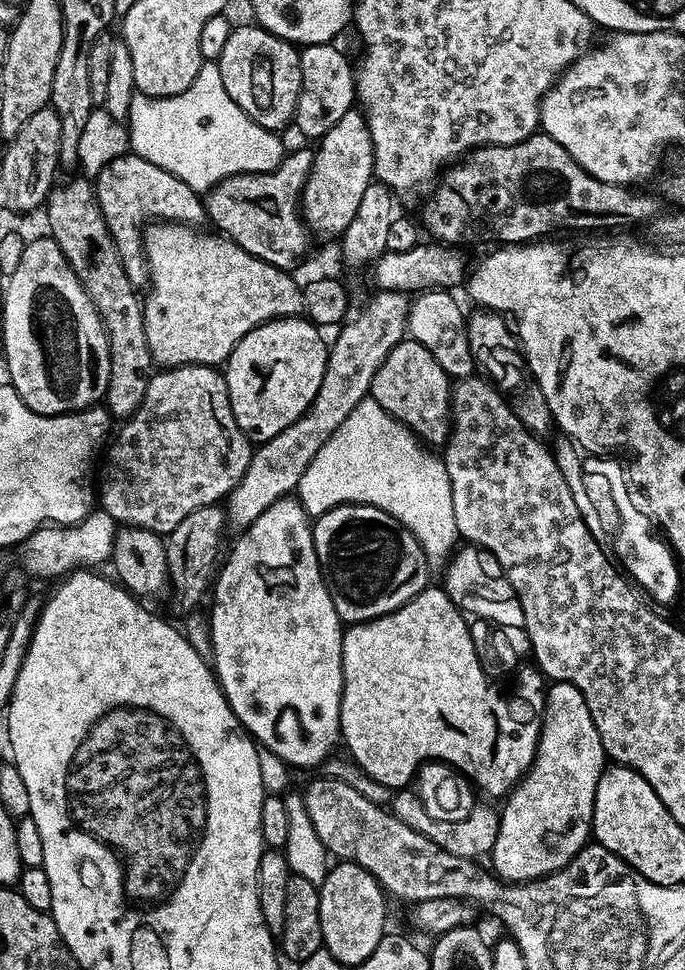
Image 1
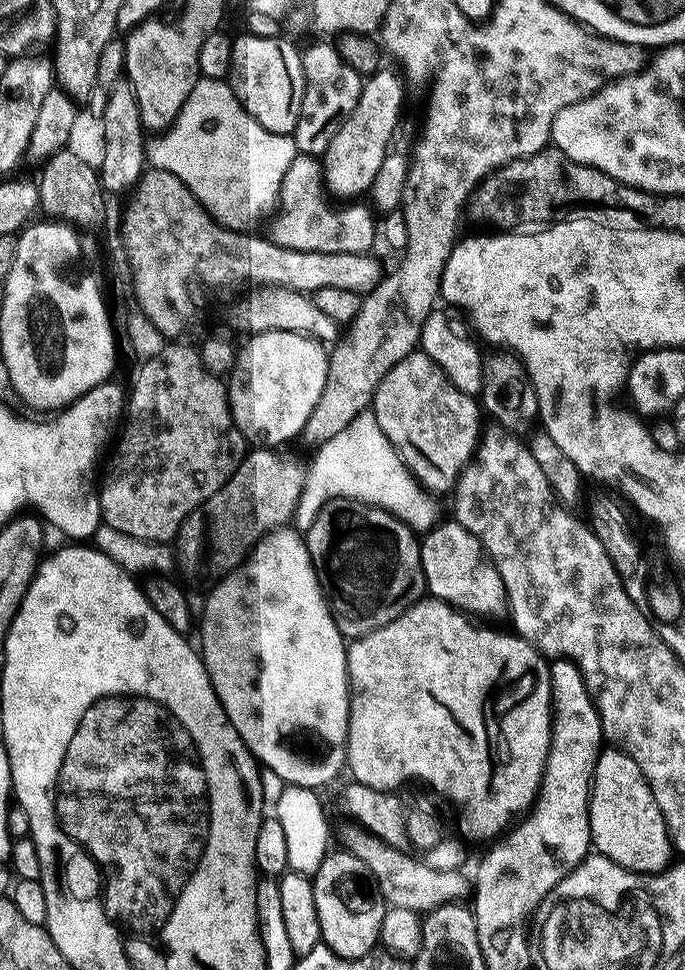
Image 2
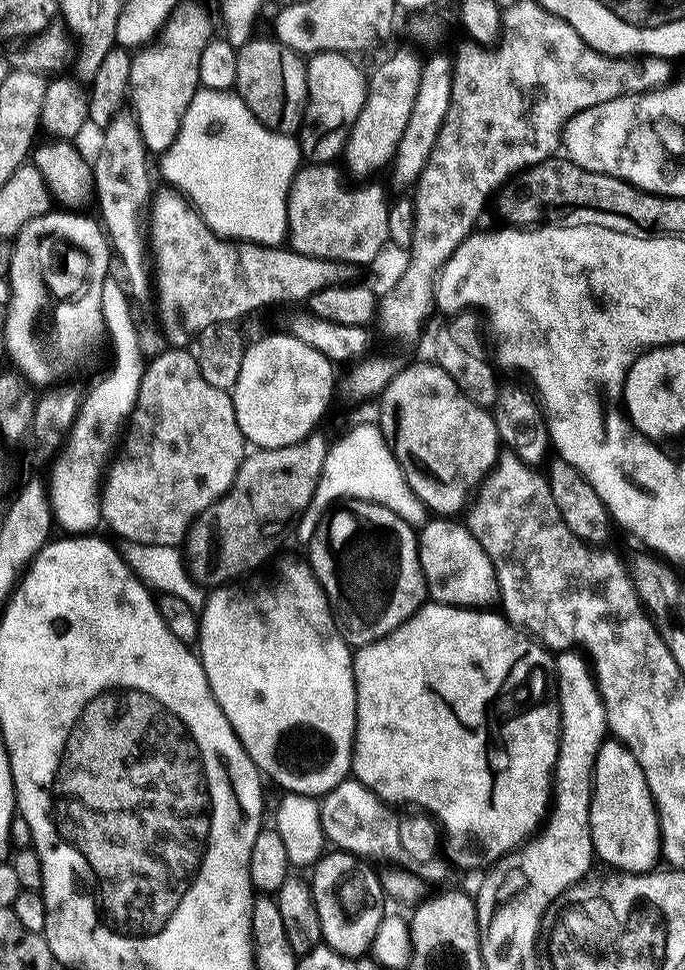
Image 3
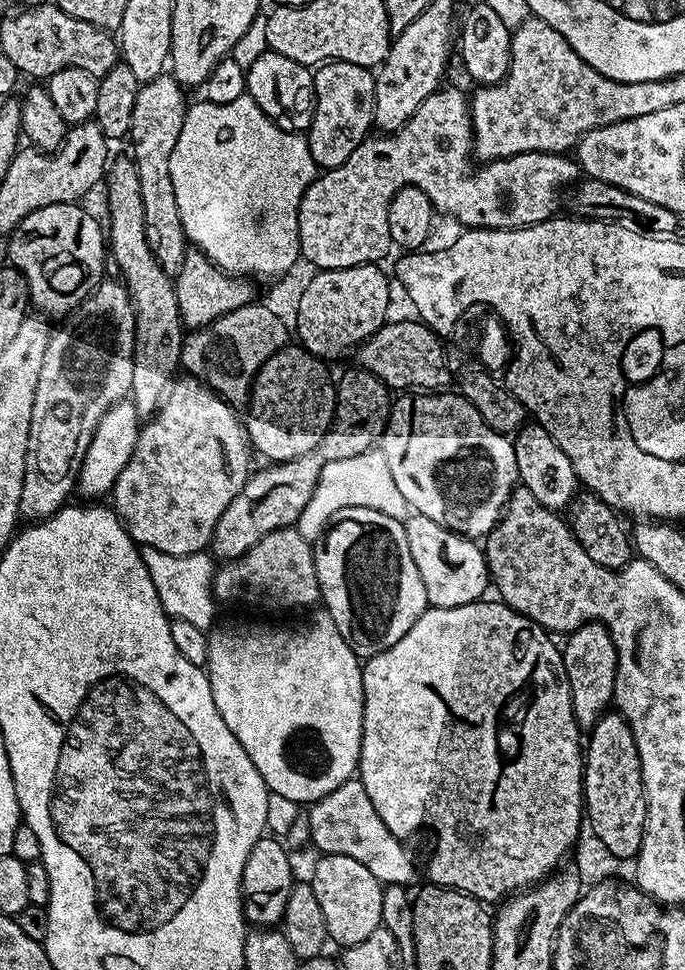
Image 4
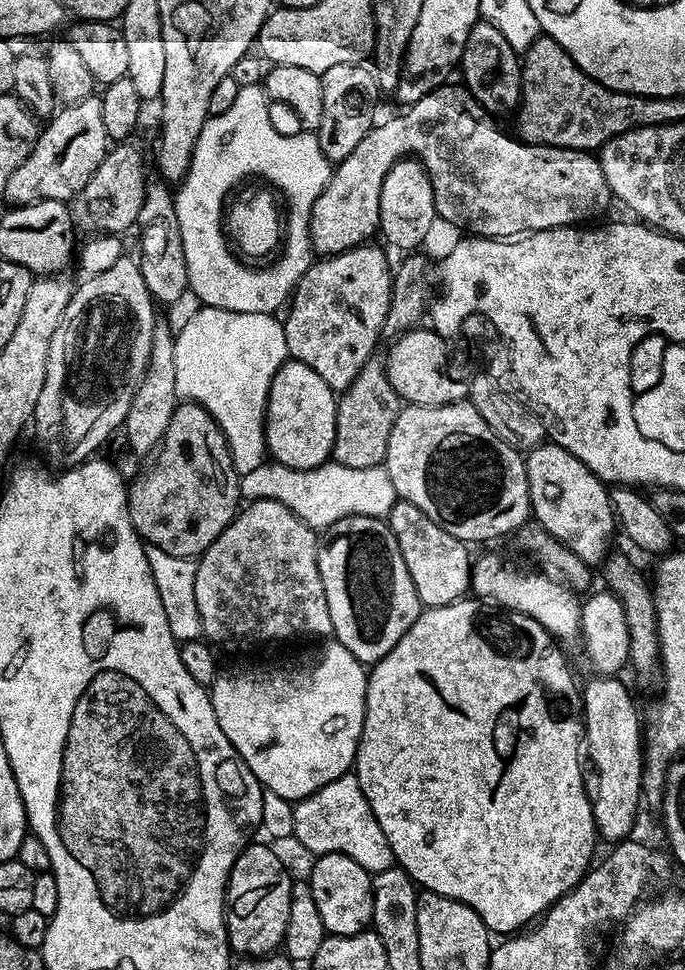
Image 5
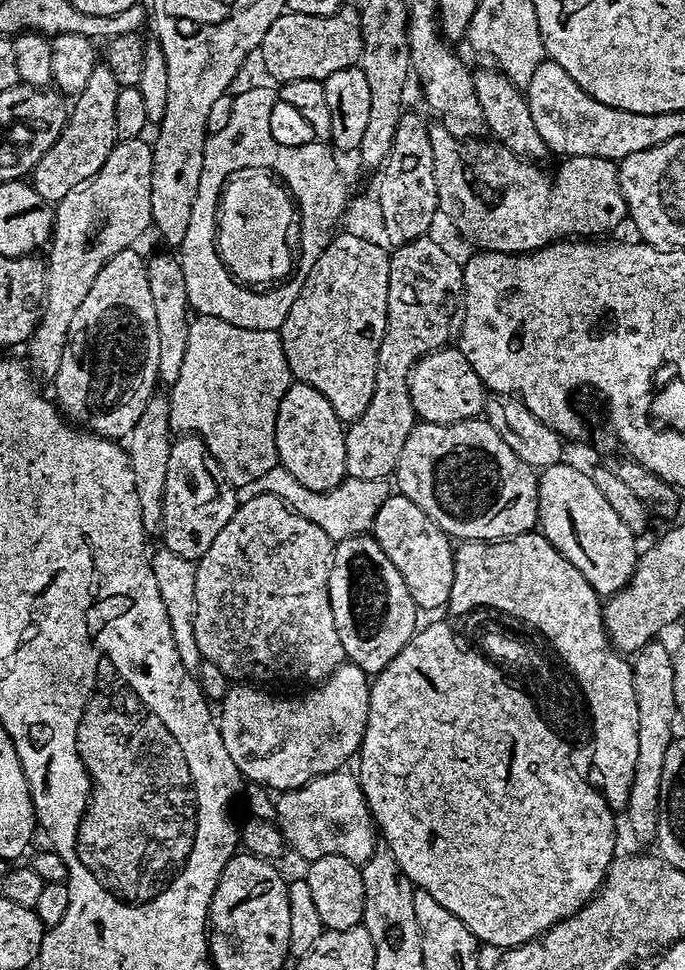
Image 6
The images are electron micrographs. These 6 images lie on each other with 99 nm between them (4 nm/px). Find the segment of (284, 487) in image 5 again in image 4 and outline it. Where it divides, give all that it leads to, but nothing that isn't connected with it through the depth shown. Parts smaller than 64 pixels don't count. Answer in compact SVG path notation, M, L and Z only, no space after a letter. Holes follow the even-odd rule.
M373 450L354 454L354 458L342 458L338 462L330 462L320 471L312 497L296 519L294 527L300 531L302 538L314 542L324 533L328 520L335 512L346 506L366 506L370 510L378 510L382 514L390 514L390 518L405 521L410 515L406 498L398 491L398 485L390 474L390 466L386 466L383 451Z

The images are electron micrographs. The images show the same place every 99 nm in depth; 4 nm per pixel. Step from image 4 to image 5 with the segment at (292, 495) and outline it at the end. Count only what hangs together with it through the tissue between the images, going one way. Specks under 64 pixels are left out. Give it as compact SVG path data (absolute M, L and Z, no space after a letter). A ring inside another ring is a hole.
M379 358L367 360L358 372L358 378L354 378L336 405L336 441L331 459L354 470L381 467L390 446L390 432L394 430L401 407L400 395L394 386L390 386L385 361Z

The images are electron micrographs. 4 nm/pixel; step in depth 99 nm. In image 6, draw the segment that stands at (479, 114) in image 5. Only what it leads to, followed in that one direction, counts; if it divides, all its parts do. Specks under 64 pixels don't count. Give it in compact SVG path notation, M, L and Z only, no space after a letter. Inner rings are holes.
M436 122L429 127L430 144L433 146L433 166L436 172L437 198L439 200L439 211L448 215L448 220L465 236L468 240L473 240L477 249L485 252L511 252L519 254L521 252L535 252L538 248L544 248L547 244L553 243L560 238L604 238L607 232L612 232L620 223L629 219L626 198L622 194L620 185L620 169L617 161L598 158L597 156L570 156L559 161L552 180L540 169L539 163L525 160L515 156L508 148L499 142L492 144L479 144L481 141L476 138L461 139L450 130L446 130L443 124Z

